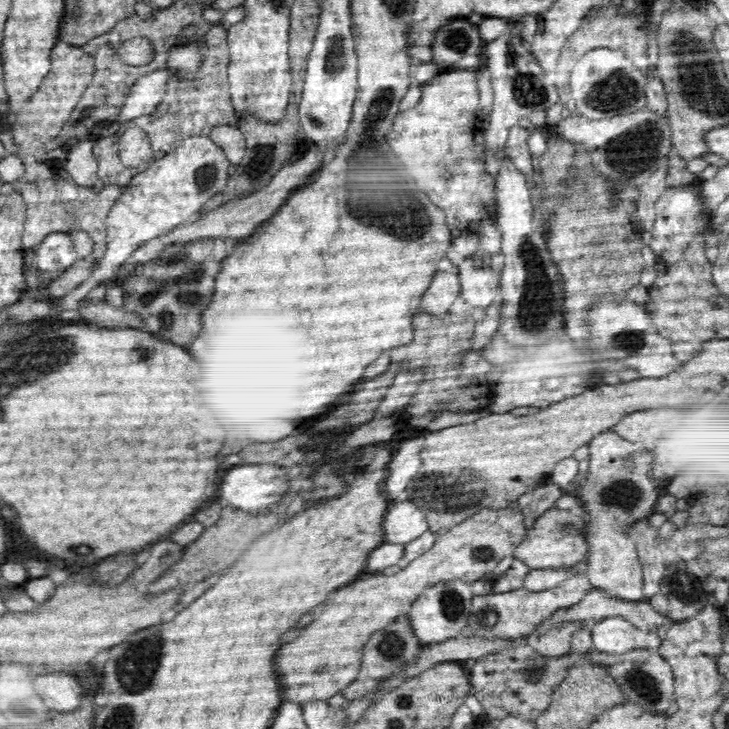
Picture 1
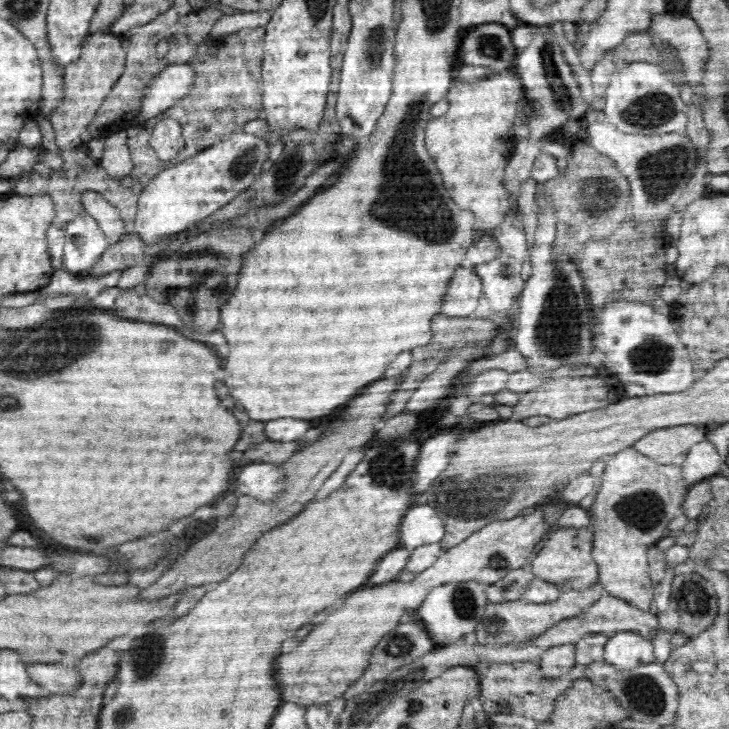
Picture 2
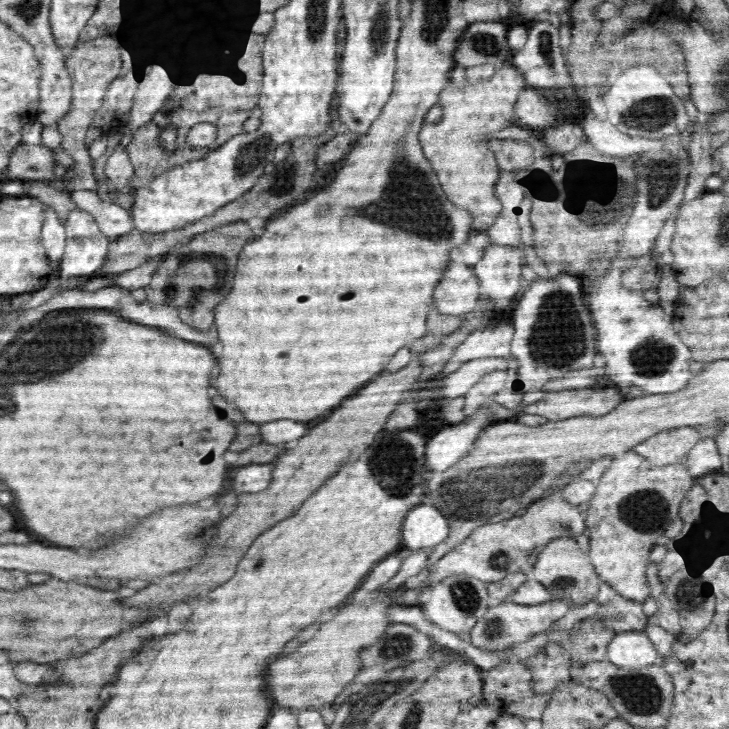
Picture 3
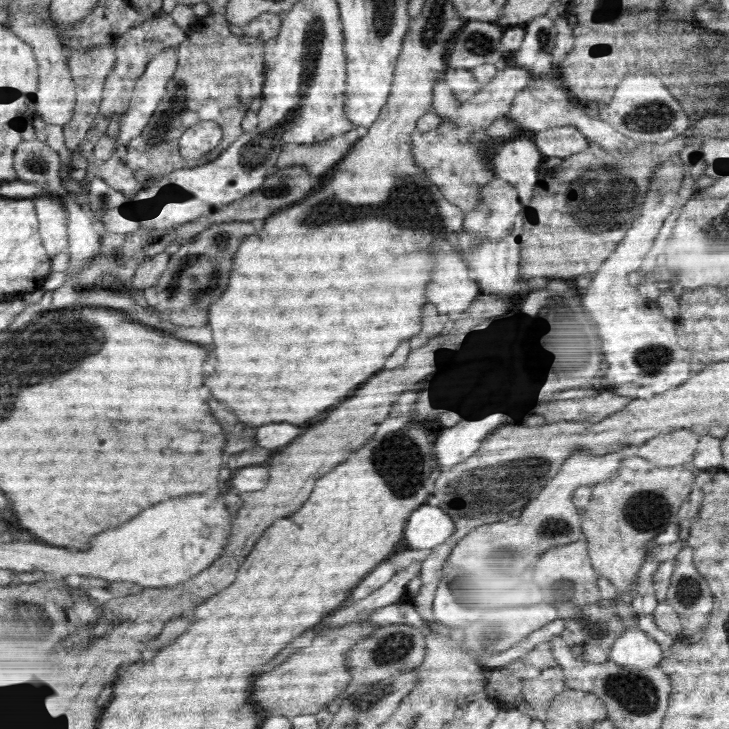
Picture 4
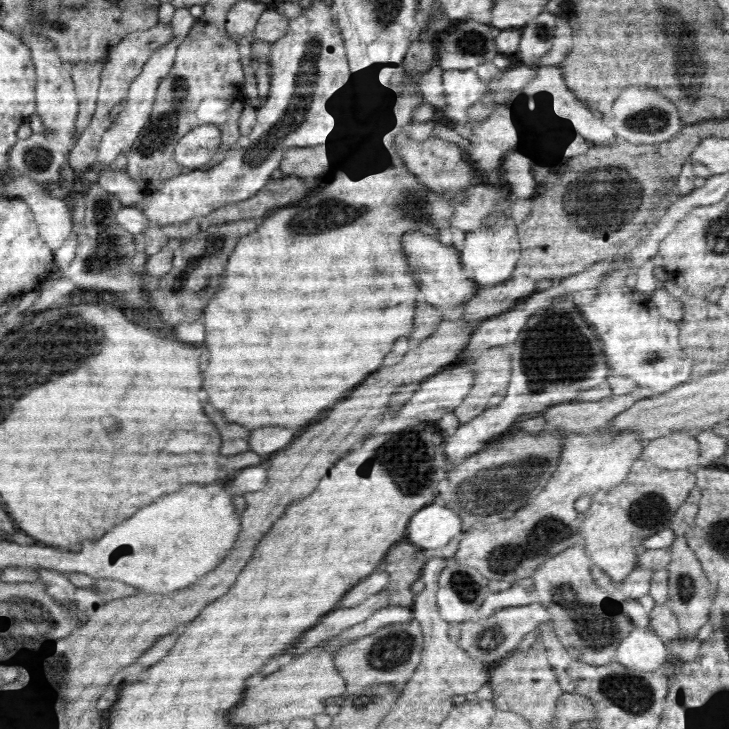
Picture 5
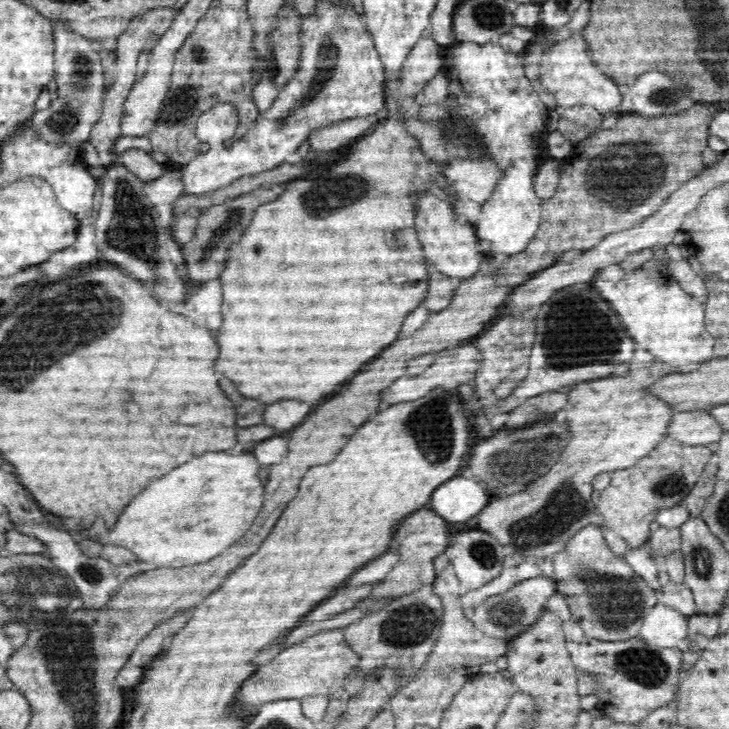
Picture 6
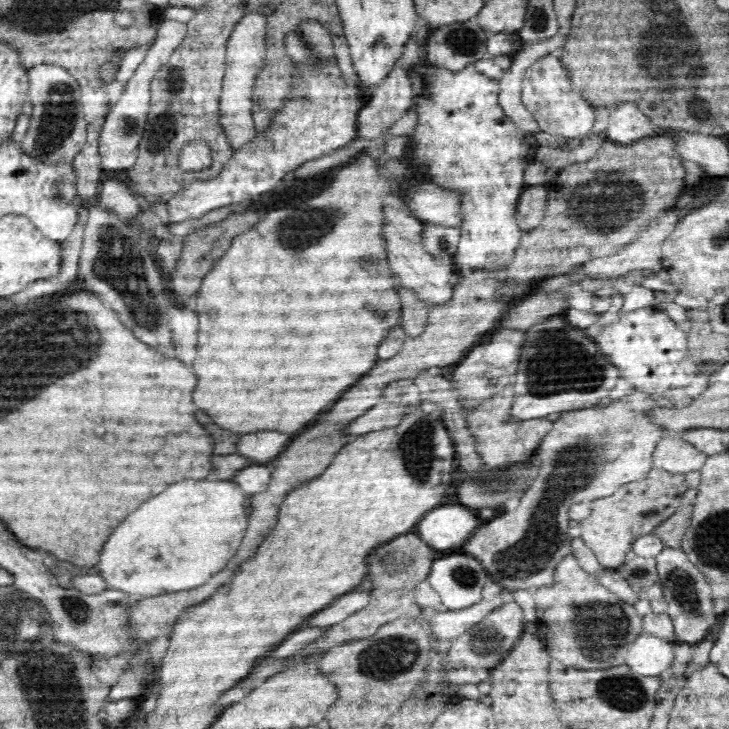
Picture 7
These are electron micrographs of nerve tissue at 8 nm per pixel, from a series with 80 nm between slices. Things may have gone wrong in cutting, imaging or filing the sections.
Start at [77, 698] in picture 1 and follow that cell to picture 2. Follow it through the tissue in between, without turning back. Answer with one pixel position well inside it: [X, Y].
[55, 678]

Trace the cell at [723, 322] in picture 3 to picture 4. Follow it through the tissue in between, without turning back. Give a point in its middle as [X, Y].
[708, 325]

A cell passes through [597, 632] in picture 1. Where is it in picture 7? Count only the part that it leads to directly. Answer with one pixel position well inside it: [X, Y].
[649, 655]

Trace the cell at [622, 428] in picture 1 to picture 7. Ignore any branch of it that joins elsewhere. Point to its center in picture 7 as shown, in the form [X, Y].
[672, 455]

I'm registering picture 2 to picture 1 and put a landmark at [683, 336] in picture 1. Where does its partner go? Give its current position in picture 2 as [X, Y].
[707, 353]

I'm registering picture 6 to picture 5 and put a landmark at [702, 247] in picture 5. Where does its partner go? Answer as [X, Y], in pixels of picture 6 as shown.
[723, 221]

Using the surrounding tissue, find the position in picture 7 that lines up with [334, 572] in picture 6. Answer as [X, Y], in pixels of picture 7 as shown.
[315, 600]

